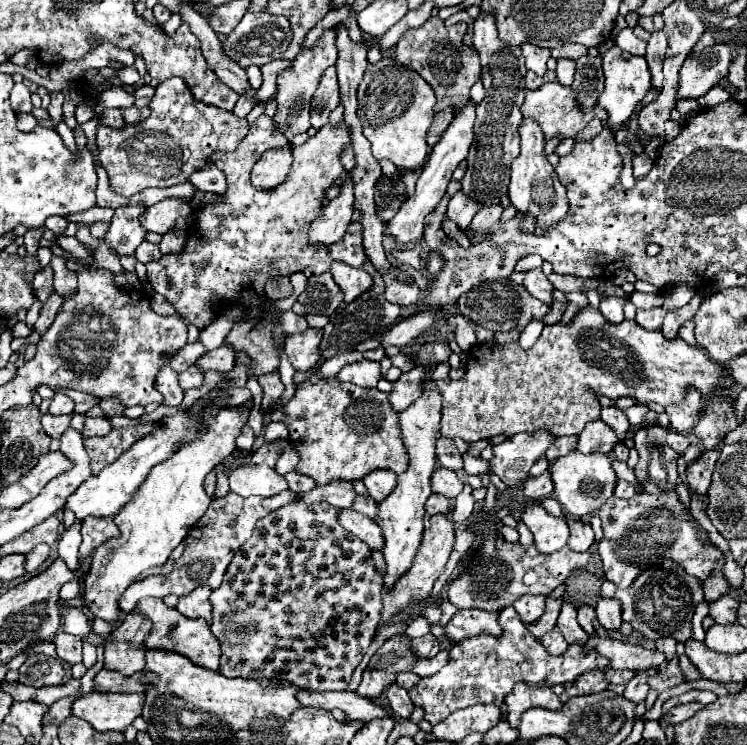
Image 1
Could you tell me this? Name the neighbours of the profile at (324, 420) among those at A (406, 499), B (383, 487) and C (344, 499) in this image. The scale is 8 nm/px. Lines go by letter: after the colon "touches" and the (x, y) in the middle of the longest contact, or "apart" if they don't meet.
A: touches (403, 444)
B: touches (380, 469)
C: touches (335, 478)

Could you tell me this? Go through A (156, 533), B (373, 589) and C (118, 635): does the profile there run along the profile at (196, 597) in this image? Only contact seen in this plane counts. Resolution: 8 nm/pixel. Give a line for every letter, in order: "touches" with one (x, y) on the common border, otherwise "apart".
A: apart
B: touches (211, 606)
C: apart

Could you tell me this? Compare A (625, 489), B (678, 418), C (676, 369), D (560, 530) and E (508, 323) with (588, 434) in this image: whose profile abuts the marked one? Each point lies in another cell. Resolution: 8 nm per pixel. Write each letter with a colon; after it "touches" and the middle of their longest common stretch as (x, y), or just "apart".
A: apart
B: apart
C: touches (587, 423)
D: apart
E: apart

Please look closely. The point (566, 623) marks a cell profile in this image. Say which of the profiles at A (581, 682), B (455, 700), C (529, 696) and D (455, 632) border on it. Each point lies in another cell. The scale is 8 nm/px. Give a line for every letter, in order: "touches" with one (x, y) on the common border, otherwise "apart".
A: apart
B: touches (577, 641)
C: apart
D: apart

